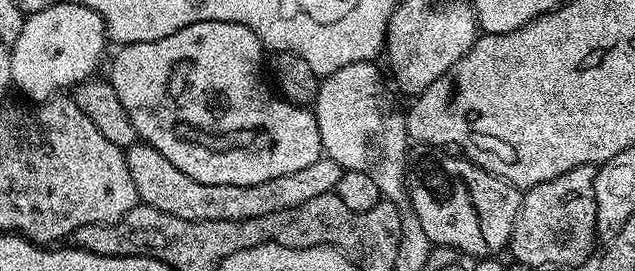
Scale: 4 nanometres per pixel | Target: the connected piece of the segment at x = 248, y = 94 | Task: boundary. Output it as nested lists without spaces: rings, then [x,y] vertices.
[[[198,21],[194,25],[186,25],[186,29],[178,29],[170,33],[170,37],[162,37],[158,41],[142,41],[141,43],[126,43],[112,59],[112,75],[110,82],[114,93],[118,93],[118,101],[122,101],[122,109],[130,117],[130,125],[134,125],[137,136],[148,143],[170,165],[182,169],[186,177],[194,177],[194,181],[202,181],[206,185],[258,185],[262,181],[270,181],[274,177],[282,177],[286,173],[295,173],[298,169],[306,169],[306,165],[318,161],[322,157],[318,121],[315,114],[307,107],[299,107],[287,103],[283,97],[274,93],[271,86],[264,84],[266,79],[266,48],[259,37],[246,25],[238,25],[230,21]]]

